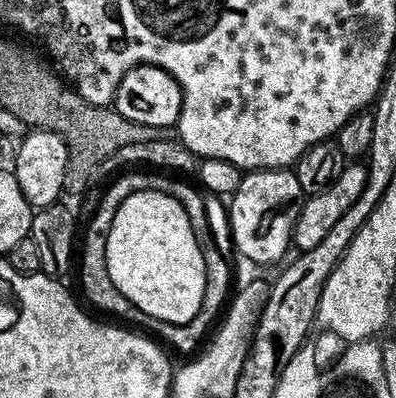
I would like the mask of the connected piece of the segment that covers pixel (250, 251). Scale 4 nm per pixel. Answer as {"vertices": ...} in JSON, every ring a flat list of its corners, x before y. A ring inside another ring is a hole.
{"vertices":[[291,169,249,170,236,193,231,195,232,202,232,242,244,258,252,262,279,263,287,248,293,245,292,233,304,206,305,194,298,176]]}

